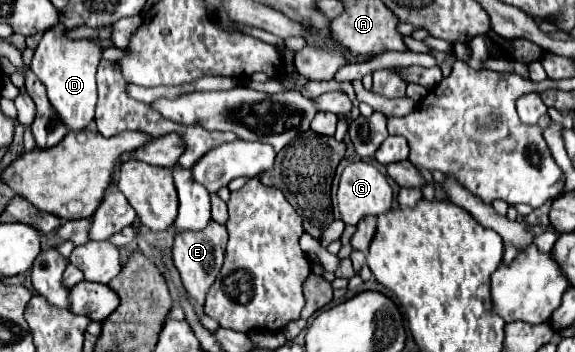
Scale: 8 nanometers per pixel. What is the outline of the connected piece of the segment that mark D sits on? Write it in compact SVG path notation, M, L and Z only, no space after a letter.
M61 23L49 33L45 33L35 49L31 71L39 77L39 81L47 89L47 97L51 107L57 111L61 123L69 131L83 131L93 121L95 103L97 103L97 87L95 73L101 61L101 47L87 39L65 39L65 27Z

